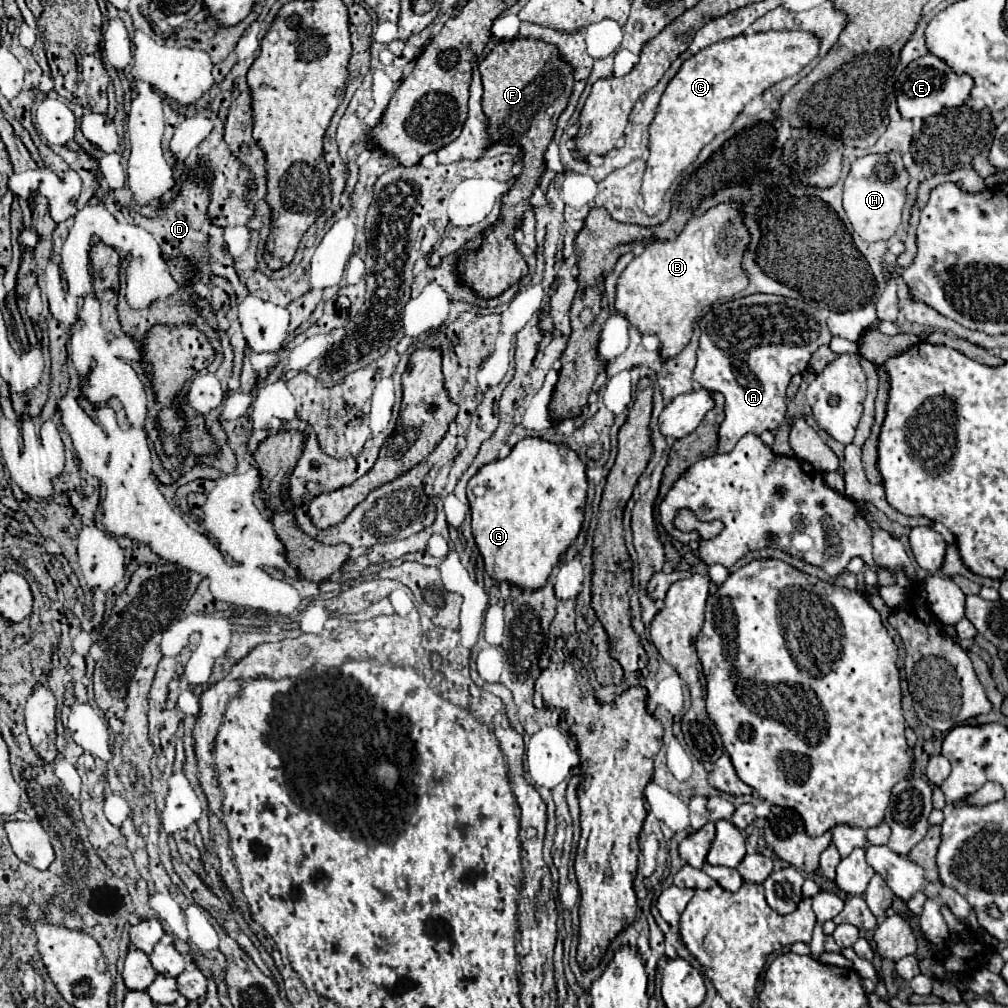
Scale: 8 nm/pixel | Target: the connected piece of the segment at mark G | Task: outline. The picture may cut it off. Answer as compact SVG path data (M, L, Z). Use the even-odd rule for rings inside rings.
M525 436L507 458L485 464L467 484L473 536L487 574L519 588L545 586L559 556L577 538L587 500L585 462L567 444Z

